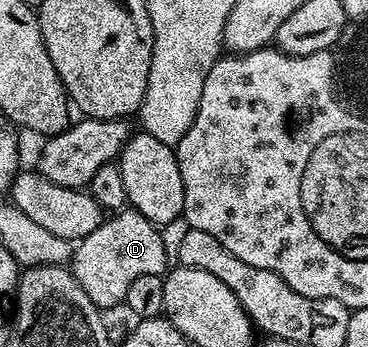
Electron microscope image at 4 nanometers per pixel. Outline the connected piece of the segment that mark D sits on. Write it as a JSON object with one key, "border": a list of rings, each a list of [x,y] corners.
{"border":[[[132,207],[114,212],[110,219],[102,220],[101,225],[91,235],[76,242],[71,260],[73,278],[87,291],[87,299],[102,311],[113,309],[124,302],[128,287],[139,275],[162,276],[170,268],[171,253],[165,250],[162,230],[153,225],[143,214]]]}

